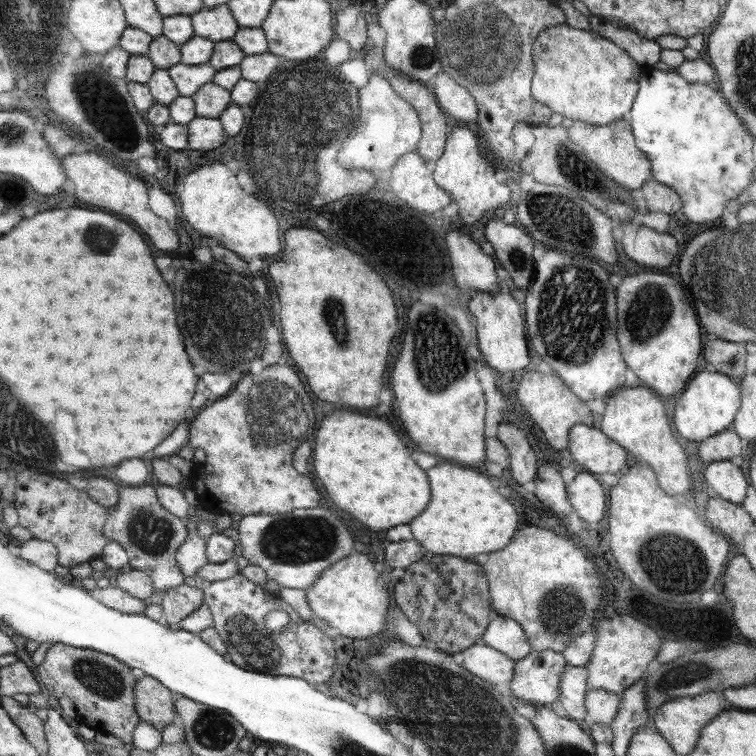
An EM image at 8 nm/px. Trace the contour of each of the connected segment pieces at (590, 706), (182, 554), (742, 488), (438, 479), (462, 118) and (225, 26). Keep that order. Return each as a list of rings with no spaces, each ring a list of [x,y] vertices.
[[[587,689],[586,710],[589,722],[610,725],[616,718],[620,706],[620,699],[616,692],[602,689]]]
[[[192,532],[177,550],[177,563],[184,576],[194,576],[209,563],[208,545],[205,538]]]
[[[714,462],[704,467],[704,483],[712,487],[715,492],[732,502],[742,504],[746,498],[748,480],[744,478],[740,467],[736,468],[731,462]]]
[[[442,464],[428,470],[430,484],[434,484],[434,504],[410,524],[414,538],[424,544],[429,554],[446,554],[463,559],[475,558],[476,554],[496,552],[506,548],[518,528],[518,514],[514,506],[498,494],[490,478],[480,470],[469,467]]]
[[[444,72],[438,74],[433,87],[438,96],[438,104],[442,104],[448,116],[452,116],[458,123],[476,123],[477,103],[467,88]]]
[[[228,4],[220,7],[206,7],[191,15],[196,36],[211,40],[213,43],[230,40],[235,37],[240,25]]]

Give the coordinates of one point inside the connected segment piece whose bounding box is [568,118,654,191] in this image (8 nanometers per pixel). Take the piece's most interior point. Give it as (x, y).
(611, 147)

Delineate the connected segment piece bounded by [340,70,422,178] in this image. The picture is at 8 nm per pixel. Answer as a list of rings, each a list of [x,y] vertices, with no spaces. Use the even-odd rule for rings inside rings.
[[[374,70],[365,86],[366,88],[363,86],[360,94],[358,94],[360,96],[360,102],[358,102],[360,104],[358,132],[350,140],[348,138],[344,140],[344,142],[350,142],[350,144],[346,144],[346,148],[342,148],[342,164],[340,166],[344,170],[360,170],[364,174],[373,174],[374,168],[379,168],[379,176],[390,176],[392,178],[392,170],[394,170],[396,160],[404,158],[408,152],[416,152],[416,146],[422,138],[422,122],[416,110],[396,94],[382,72]]]

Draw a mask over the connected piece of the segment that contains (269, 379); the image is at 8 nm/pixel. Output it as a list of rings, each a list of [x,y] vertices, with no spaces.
[[[268,366],[255,375],[249,373],[236,381],[233,391],[222,400],[214,402],[198,414],[190,426],[190,444],[194,450],[200,448],[206,454],[206,462],[198,468],[196,476],[191,476],[192,490],[208,508],[213,508],[219,515],[232,516],[237,512],[246,515],[258,513],[287,513],[297,508],[320,506],[320,492],[314,482],[302,475],[296,466],[292,466],[292,452],[302,446],[316,432],[316,418],[310,396],[298,376],[290,366]]]

